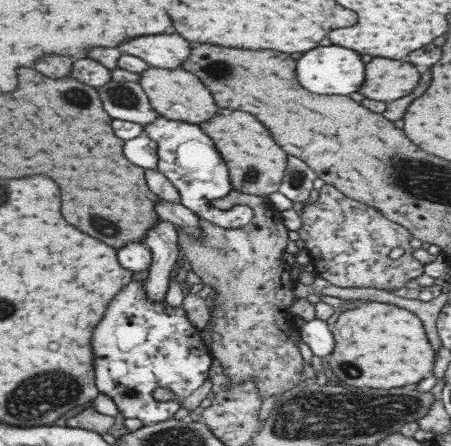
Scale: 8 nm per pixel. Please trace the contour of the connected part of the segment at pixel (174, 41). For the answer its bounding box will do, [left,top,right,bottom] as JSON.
[119,33,191,69]

